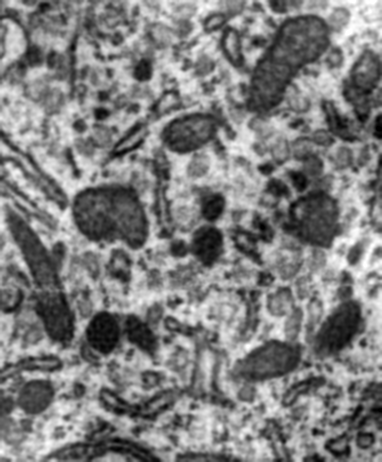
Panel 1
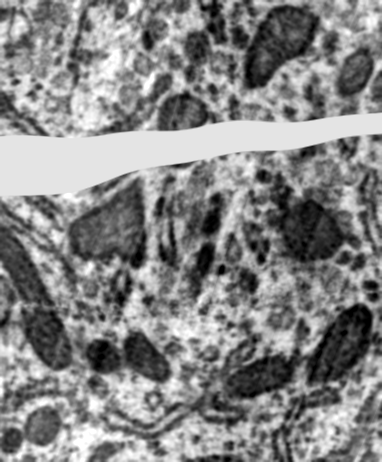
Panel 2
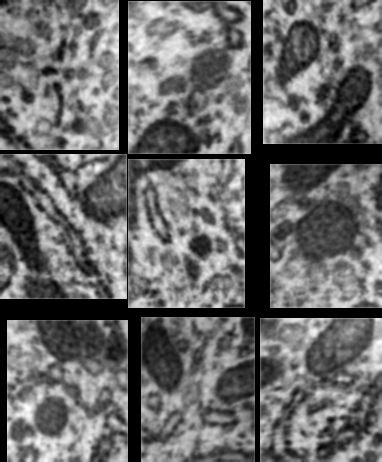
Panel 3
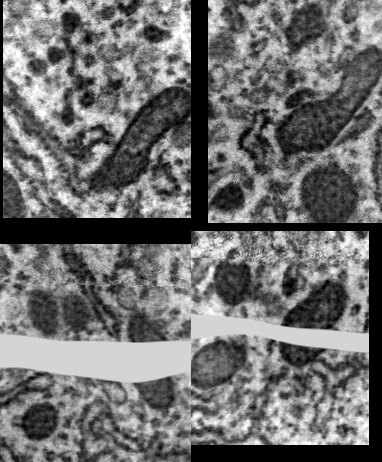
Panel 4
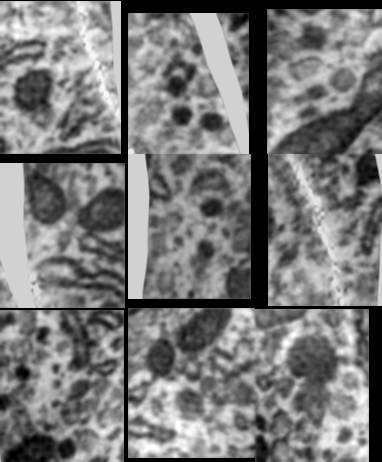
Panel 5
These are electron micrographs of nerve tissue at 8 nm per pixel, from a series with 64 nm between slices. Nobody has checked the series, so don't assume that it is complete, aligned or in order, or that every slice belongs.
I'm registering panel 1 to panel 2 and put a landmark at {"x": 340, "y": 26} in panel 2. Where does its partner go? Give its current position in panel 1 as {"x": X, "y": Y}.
{"x": 346, "y": 34}

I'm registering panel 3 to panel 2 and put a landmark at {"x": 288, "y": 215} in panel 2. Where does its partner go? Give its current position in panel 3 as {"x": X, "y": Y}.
{"x": 303, "y": 222}

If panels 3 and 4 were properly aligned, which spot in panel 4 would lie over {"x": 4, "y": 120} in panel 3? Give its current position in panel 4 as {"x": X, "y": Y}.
{"x": 10, "y": 95}

